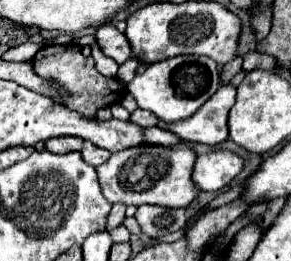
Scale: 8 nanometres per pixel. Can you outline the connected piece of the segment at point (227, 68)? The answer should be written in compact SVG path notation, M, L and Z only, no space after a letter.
M237 56L235 60L231 60L229 64L225 64L223 68L221 68L221 78L223 78L223 84L227 84L239 70L241 70L243 64L243 58L241 56Z

